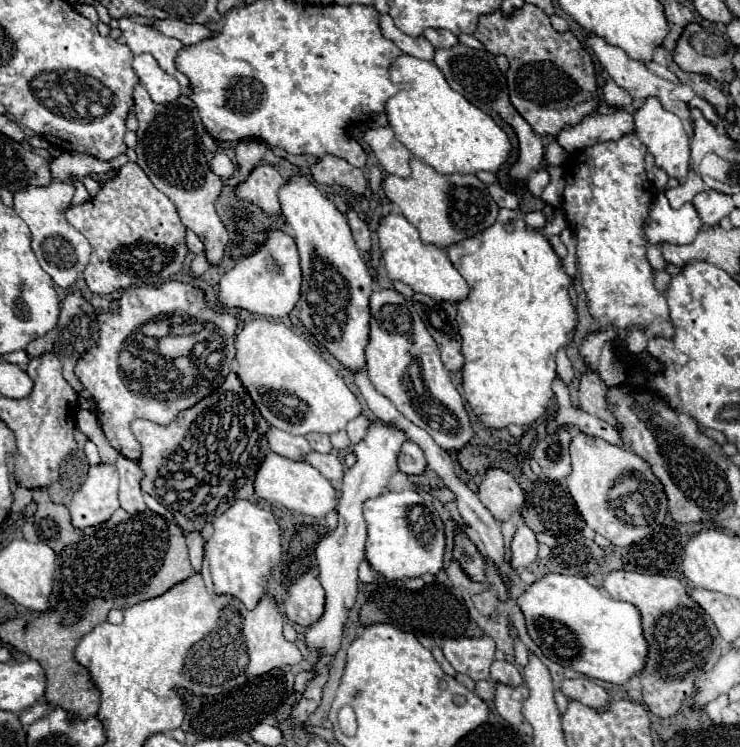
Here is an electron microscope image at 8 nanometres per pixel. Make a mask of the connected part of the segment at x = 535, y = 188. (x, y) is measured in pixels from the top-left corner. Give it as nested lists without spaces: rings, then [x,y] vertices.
[[[537,170],[537,172],[531,176],[531,180],[527,182],[527,188],[529,188],[529,192],[531,192],[533,196],[541,196],[543,188],[547,186],[547,182],[549,182],[549,174],[547,174],[545,170]]]

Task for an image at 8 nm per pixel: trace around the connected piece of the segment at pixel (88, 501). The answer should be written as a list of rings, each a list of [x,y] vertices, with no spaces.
[[[109,464],[91,466],[87,480],[75,492],[69,504],[71,524],[75,528],[85,528],[107,522],[111,514],[119,508],[117,488],[119,476],[115,466]]]

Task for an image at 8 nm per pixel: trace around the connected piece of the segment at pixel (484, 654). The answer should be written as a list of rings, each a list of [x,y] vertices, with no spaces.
[[[489,636],[449,638],[441,644],[441,650],[457,672],[469,674],[475,682],[489,678],[489,666],[495,660],[495,642]]]

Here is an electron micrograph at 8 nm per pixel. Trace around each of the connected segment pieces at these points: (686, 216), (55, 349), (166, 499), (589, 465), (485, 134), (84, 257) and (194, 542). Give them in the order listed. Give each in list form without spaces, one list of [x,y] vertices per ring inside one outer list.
[[[657,194],[645,222],[645,236],[651,244],[689,244],[695,240],[701,224],[703,222],[693,204],[683,204],[675,210],[665,194]]]
[[[73,292],[73,294],[65,296],[65,300],[63,300],[63,304],[61,304],[61,314],[59,314],[59,322],[57,322],[55,330],[49,332],[49,334],[45,334],[45,336],[41,336],[39,340],[33,340],[33,342],[27,346],[27,354],[29,354],[31,358],[33,358],[33,356],[41,356],[41,354],[45,354],[45,352],[55,354],[55,356],[61,360],[61,364],[63,364],[67,382],[69,382],[77,392],[81,392],[83,386],[81,386],[81,382],[77,380],[73,368],[75,368],[77,358],[81,358],[85,352],[89,352],[89,350],[97,344],[97,338],[99,338],[99,336],[97,336],[97,322],[95,322],[95,312],[93,312],[91,304],[89,304],[85,298],[81,298],[79,292]]]
[[[229,374],[227,380],[213,394],[197,402],[193,408],[183,410],[169,426],[159,426],[149,420],[133,422],[133,434],[141,444],[141,456],[137,460],[137,466],[143,470],[141,490],[157,498],[157,502],[173,512],[177,524],[183,530],[201,530],[205,522],[221,516],[237,500],[237,492],[239,498],[257,502],[253,494],[253,478],[261,458],[269,450],[265,432],[267,420],[259,414],[239,378],[235,374]]]
[[[575,432],[571,446],[569,446],[569,454],[571,454],[571,474],[567,476],[567,488],[577,504],[577,510],[581,512],[583,520],[587,522],[589,528],[593,528],[597,534],[605,536],[611,544],[615,546],[629,546],[639,542],[641,538],[645,538],[647,534],[651,534],[649,526],[631,526],[625,520],[615,518],[613,508],[607,502],[607,490],[615,484],[615,480],[625,474],[625,472],[635,472],[639,474],[643,480],[651,482],[655,488],[655,496],[659,498],[659,514],[657,518],[665,518],[667,514],[667,496],[665,490],[661,488],[661,482],[657,480],[657,476],[653,476],[653,470],[649,468],[649,464],[645,464],[645,460],[641,460],[641,456],[637,456],[633,450],[625,450],[621,446],[613,446],[597,436],[585,436],[585,432]]]
[[[401,54],[389,66],[389,74],[395,84],[407,86],[385,102],[389,126],[393,128],[397,140],[401,140],[401,144],[405,144],[421,162],[441,174],[475,174],[479,170],[495,172],[507,160],[511,150],[507,134],[489,114],[455,92],[433,62]]]
[[[53,180],[49,186],[25,186],[15,192],[15,212],[27,222],[31,230],[31,248],[41,264],[41,268],[53,278],[53,282],[61,288],[69,288],[75,284],[77,276],[85,270],[91,254],[91,246],[81,232],[77,232],[67,220],[65,210],[73,198],[73,186],[61,180]]]
[[[183,532],[187,540],[187,550],[189,550],[189,562],[195,572],[201,570],[203,562],[203,536],[201,532]]]

